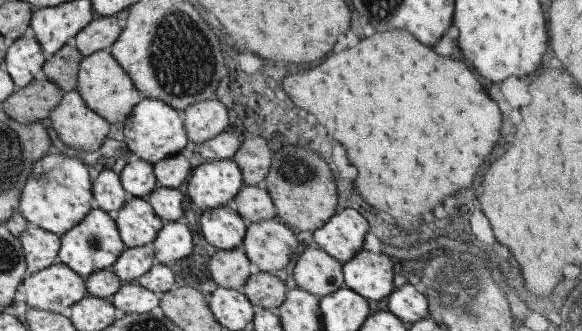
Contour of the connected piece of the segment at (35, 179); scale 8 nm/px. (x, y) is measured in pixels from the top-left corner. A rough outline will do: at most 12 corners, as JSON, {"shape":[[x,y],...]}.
{"shape":[[34,164],[18,210],[61,237],[95,206],[87,165]]}

